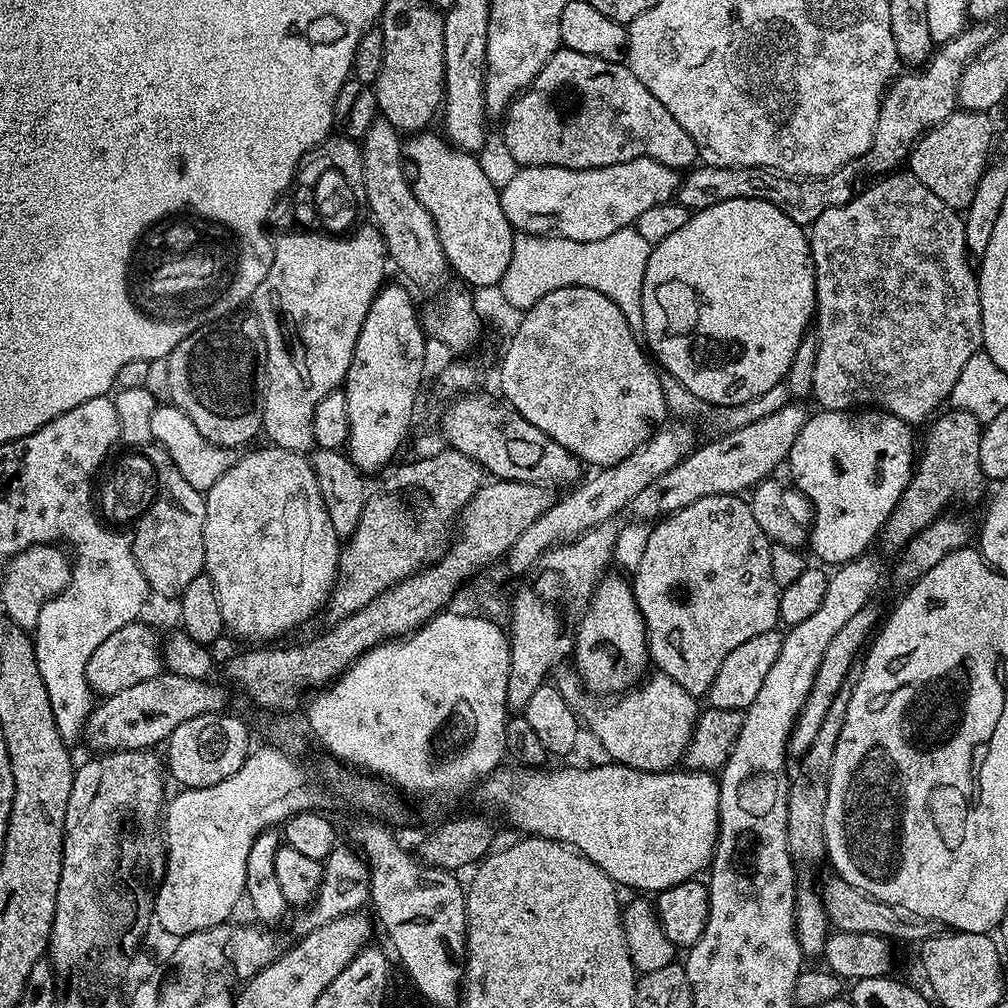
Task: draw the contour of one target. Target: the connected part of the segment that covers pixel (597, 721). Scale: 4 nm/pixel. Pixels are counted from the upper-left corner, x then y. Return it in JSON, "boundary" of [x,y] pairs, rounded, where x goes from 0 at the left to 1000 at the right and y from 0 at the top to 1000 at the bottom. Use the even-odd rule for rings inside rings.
{"boundary":[[[570,666],[558,668],[556,672],[551,672],[550,678],[563,698],[573,699],[573,710],[578,721],[582,725],[583,722],[587,725],[588,732],[599,741],[599,746],[603,749],[600,751],[604,755],[632,762],[634,766],[661,766],[670,763],[678,755],[679,745],[687,735],[687,725],[692,709],[692,701],[690,702],[692,694],[691,691],[681,688],[681,685],[677,685],[677,681],[673,681],[673,677],[669,677],[669,673],[665,673],[660,667],[652,666],[650,670],[644,670],[642,674],[624,683],[622,687],[612,689],[611,698],[596,696],[591,692],[583,692],[587,694],[579,694],[574,698],[577,676]]]}

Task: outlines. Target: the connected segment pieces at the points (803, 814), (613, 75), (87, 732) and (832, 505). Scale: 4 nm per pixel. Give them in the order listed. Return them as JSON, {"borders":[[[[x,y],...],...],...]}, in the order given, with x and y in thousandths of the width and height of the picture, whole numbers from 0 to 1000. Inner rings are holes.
{"borders":[[[[856,658],[843,661],[843,669],[835,677],[831,688],[827,688],[827,696],[798,751],[795,751],[794,767],[785,771],[782,779],[782,846],[791,858],[810,857],[818,852],[817,844],[817,805],[821,791],[821,761],[825,758],[825,745],[831,736],[831,728],[835,728],[835,716],[839,716],[839,704],[843,700],[843,692],[847,688],[847,681],[855,673]]],[[[555,47],[542,65],[507,103],[498,116],[500,143],[513,159],[513,164],[558,165],[559,167],[596,167],[613,161],[625,161],[629,157],[649,157],[657,165],[683,169],[691,162],[688,137],[669,121],[669,113],[633,81],[622,63],[610,63],[597,58],[573,54],[562,47]]],[[[163,665],[158,671],[137,677],[137,681],[129,681],[126,685],[117,685],[117,688],[112,690],[104,690],[91,703],[81,727],[82,737],[87,737],[95,748],[154,743],[154,738],[162,739],[168,728],[181,720],[181,716],[188,716],[188,712],[196,712],[205,706],[223,705],[222,687],[210,678],[206,675],[181,673]]],[[[813,407],[803,412],[796,431],[788,435],[780,460],[786,463],[785,475],[806,499],[809,508],[808,519],[804,527],[806,548],[818,561],[832,562],[856,552],[872,533],[874,524],[889,505],[899,482],[903,478],[907,461],[911,455],[911,437],[905,434],[906,422],[895,415],[876,407],[842,407],[822,409]]]]}

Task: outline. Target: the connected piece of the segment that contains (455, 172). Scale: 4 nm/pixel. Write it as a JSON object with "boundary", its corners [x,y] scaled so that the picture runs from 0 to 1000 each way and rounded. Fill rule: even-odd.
{"boundary":[[[429,129],[406,134],[399,150],[409,190],[431,216],[445,267],[469,287],[491,287],[502,272],[502,264],[506,264],[510,233],[507,220],[498,212],[494,183],[484,176],[469,152],[449,147],[439,134],[432,135]]]}

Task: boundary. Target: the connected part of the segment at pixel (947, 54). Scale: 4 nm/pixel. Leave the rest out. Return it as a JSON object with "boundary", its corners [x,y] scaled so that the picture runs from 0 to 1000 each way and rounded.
{"boundary":[[[964,22],[957,27],[956,31],[950,33],[942,42],[932,45],[926,51],[925,57],[912,69],[905,69],[902,75],[890,74],[882,82],[877,98],[873,100],[873,112],[871,113],[871,125],[867,129],[867,137],[862,151],[855,156],[855,164],[861,171],[873,171],[869,173],[884,173],[900,160],[901,153],[909,140],[924,127],[931,126],[938,117],[942,117],[944,112],[949,110],[952,102],[952,78],[958,69],[958,65],[977,46],[984,41],[986,35],[985,25],[980,22]]]}

